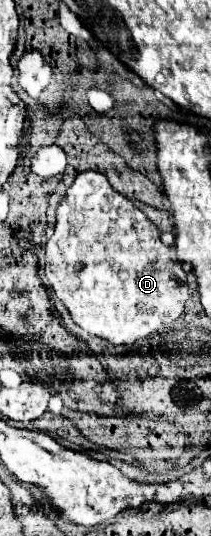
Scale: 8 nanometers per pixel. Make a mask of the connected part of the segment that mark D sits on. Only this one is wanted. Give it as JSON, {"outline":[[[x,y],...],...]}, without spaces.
{"outline":[[[81,172],[77,174],[75,182],[67,188],[67,194],[63,198],[63,202],[57,206],[57,224],[55,224],[55,232],[53,236],[49,238],[47,246],[45,246],[45,276],[47,276],[47,284],[49,288],[55,292],[55,296],[67,306],[67,310],[71,312],[73,320],[83,328],[87,330],[91,336],[99,336],[103,340],[107,340],[109,344],[113,346],[129,346],[169,324],[173,324],[181,314],[183,314],[183,306],[185,306],[185,300],[189,296],[187,292],[187,278],[185,278],[185,272],[181,268],[181,262],[175,260],[175,250],[171,246],[165,246],[161,240],[159,240],[159,230],[155,228],[155,224],[123,194],[119,194],[109,182],[107,178],[101,174],[101,172]]]}

